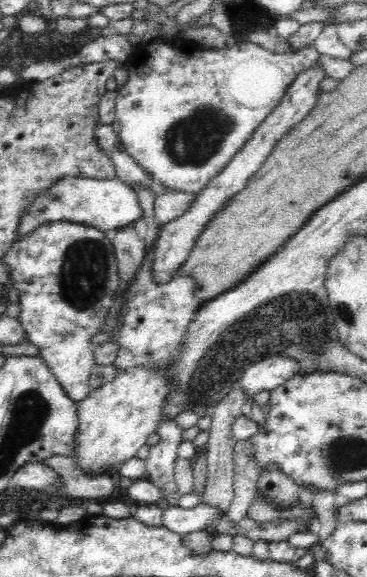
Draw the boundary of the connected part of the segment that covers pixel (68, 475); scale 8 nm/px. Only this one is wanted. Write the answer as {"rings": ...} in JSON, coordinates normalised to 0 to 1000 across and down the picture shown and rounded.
{"rings":[[[174,787],[131,790],[112,799],[120,804],[142,808],[153,821],[166,825],[174,839],[185,839],[177,856],[202,860],[202,863],[267,863],[270,860],[300,860],[316,853],[311,832],[292,823],[234,823],[218,816],[202,802],[196,792]]]}

